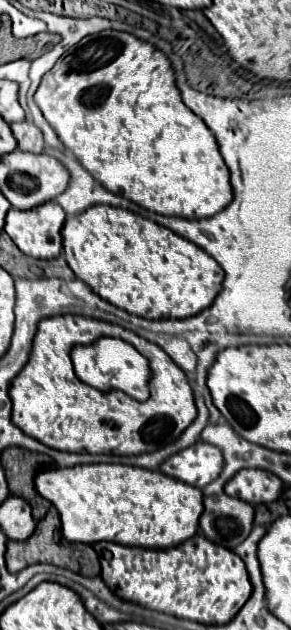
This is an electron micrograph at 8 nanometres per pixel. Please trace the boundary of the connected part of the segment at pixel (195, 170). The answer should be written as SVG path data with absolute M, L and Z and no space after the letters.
M104 30L76 52L60 58L60 62L44 74L34 102L60 142L112 194L120 194L156 214L182 216L188 220L218 214L232 202L230 172L218 152L214 134L184 106L168 58L150 42L126 32Z

